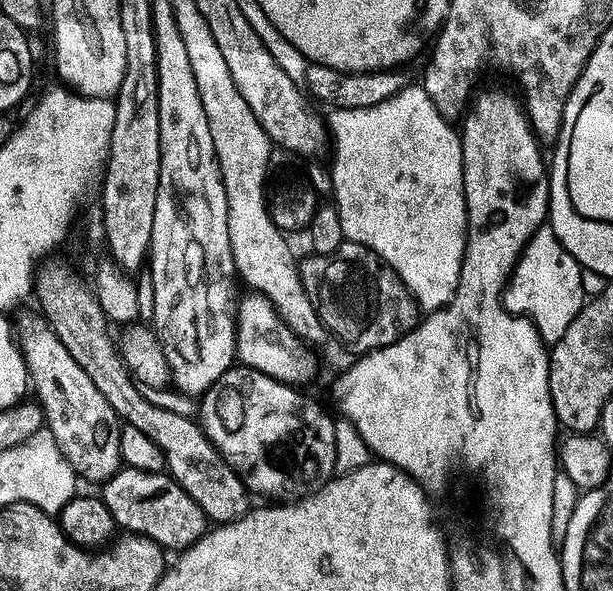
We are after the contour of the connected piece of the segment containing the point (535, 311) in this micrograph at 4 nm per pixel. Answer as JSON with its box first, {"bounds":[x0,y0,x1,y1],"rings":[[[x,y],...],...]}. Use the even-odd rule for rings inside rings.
{"bounds":[503,225,588,345],"rings":[[[545,225],[536,233],[533,240],[533,252],[535,251],[535,283],[518,283],[512,282],[507,290],[503,292],[503,305],[511,315],[518,315],[525,319],[530,319],[539,335],[543,338],[544,344],[554,345],[561,342],[565,337],[565,333],[569,329],[569,325],[582,313],[585,304],[588,302],[585,293],[585,285],[581,285],[581,277],[585,268],[573,257],[573,253],[569,253],[569,249],[565,249],[565,245],[561,245],[561,241],[557,237],[557,233],[551,226]]]}

